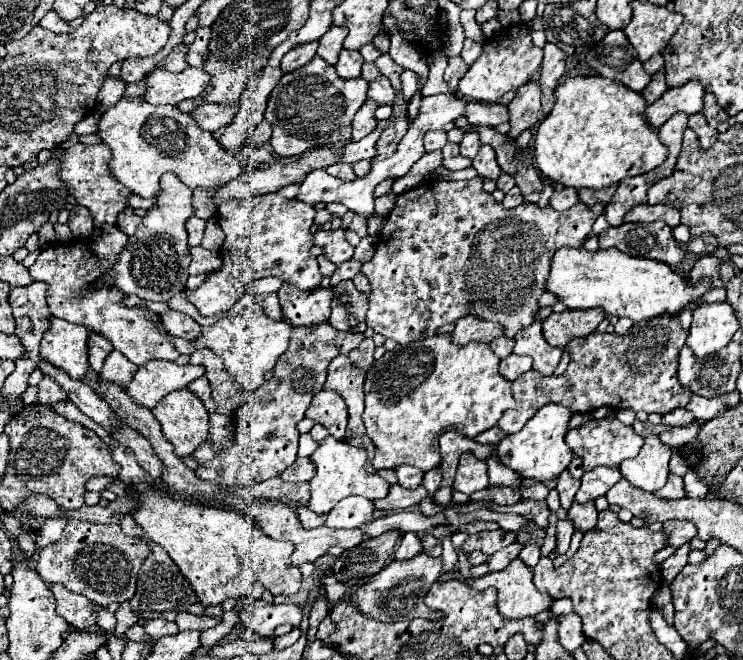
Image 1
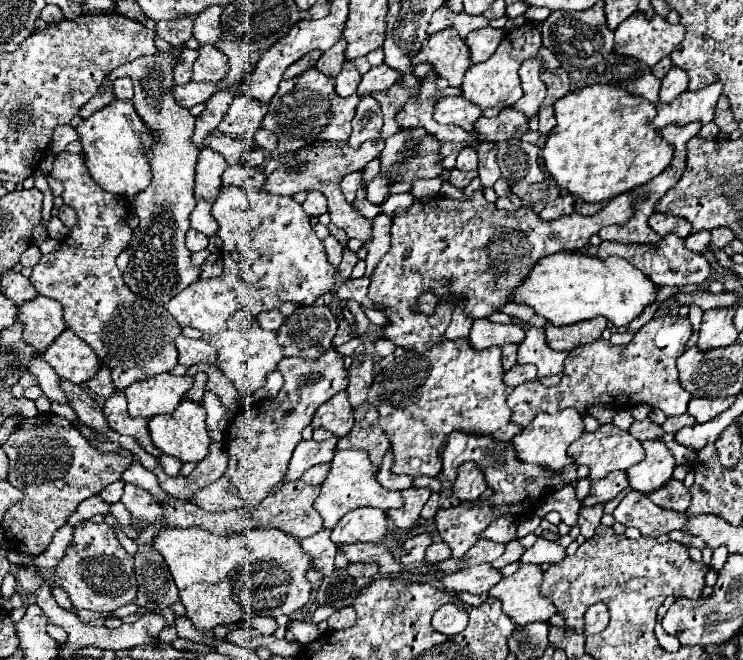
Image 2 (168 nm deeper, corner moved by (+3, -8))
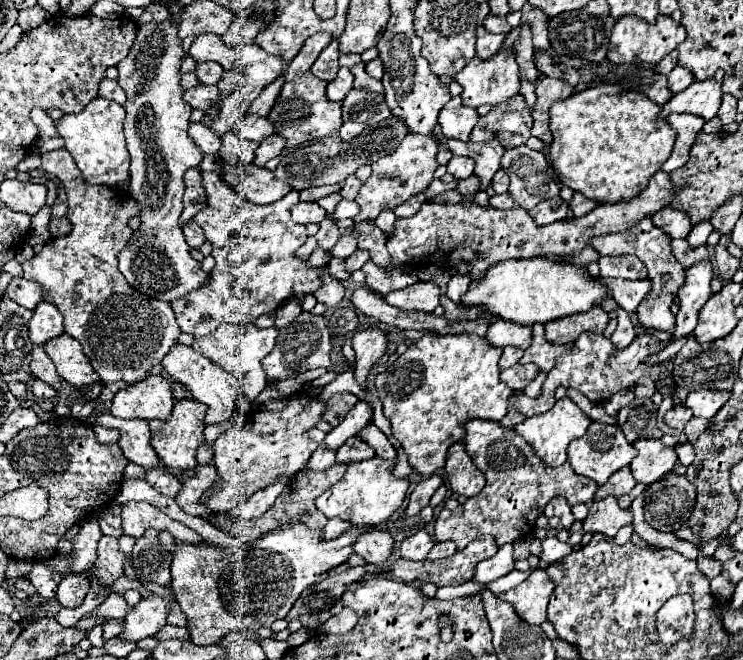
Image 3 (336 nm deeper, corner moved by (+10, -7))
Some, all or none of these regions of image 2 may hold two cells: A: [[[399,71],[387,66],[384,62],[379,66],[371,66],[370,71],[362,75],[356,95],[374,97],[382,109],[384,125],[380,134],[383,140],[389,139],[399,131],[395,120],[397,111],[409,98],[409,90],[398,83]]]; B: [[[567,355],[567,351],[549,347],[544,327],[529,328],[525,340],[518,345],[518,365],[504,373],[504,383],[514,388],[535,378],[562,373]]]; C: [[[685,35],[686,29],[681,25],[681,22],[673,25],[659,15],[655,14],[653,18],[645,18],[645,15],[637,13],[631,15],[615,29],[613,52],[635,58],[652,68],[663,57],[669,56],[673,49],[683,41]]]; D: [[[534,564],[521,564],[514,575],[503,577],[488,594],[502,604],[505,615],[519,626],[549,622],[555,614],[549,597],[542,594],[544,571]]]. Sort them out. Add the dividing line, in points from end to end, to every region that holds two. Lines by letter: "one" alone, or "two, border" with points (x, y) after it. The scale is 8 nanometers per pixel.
A: two, border (397, 82), (385, 90), (372, 91), (370, 94)
B: two, border (518, 364), (531, 364), (536, 369), (538, 377)
C: one
D: one

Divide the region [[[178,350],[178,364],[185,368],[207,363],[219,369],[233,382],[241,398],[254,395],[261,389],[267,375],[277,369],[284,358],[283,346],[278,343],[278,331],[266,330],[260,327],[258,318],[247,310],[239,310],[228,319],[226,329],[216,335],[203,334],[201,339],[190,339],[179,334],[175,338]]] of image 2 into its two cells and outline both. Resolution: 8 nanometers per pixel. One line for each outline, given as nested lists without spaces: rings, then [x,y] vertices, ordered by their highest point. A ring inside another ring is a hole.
[[[247,310],[237,311],[228,319],[226,329],[216,335],[203,334],[202,340],[216,349],[220,370],[233,382],[241,398],[254,395],[255,391],[261,389],[267,375],[275,371],[284,358],[283,346],[278,343],[278,331],[261,328],[258,318]]]
[[[179,334],[175,338],[175,345],[178,350],[178,364],[185,366],[185,368],[199,365],[199,363],[207,363],[220,370],[216,349],[202,338],[190,339]]]

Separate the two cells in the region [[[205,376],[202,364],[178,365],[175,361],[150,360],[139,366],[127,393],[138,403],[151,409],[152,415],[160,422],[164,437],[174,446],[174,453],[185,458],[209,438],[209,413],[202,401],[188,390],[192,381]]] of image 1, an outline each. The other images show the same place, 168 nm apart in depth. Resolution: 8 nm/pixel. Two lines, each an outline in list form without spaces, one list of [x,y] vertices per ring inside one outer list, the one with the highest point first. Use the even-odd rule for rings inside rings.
[[[150,360],[139,366],[127,393],[148,409],[154,409],[165,395],[187,389],[192,381],[205,376],[202,364],[178,365],[175,361]]]
[[[187,389],[172,391],[151,409],[152,415],[160,422],[164,437],[174,446],[174,453],[185,458],[209,438],[209,413],[202,401]]]

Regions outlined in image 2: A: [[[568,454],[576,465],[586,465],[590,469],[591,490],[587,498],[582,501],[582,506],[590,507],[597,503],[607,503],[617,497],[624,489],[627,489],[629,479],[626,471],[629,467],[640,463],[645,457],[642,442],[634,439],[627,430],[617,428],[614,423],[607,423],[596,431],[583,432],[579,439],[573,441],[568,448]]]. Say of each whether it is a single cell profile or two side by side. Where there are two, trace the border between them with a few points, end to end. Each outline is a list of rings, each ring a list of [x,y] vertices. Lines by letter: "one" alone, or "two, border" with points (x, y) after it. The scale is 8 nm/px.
A: two, border (625, 472), (619, 470), (612, 471), (605, 476), (590, 480)

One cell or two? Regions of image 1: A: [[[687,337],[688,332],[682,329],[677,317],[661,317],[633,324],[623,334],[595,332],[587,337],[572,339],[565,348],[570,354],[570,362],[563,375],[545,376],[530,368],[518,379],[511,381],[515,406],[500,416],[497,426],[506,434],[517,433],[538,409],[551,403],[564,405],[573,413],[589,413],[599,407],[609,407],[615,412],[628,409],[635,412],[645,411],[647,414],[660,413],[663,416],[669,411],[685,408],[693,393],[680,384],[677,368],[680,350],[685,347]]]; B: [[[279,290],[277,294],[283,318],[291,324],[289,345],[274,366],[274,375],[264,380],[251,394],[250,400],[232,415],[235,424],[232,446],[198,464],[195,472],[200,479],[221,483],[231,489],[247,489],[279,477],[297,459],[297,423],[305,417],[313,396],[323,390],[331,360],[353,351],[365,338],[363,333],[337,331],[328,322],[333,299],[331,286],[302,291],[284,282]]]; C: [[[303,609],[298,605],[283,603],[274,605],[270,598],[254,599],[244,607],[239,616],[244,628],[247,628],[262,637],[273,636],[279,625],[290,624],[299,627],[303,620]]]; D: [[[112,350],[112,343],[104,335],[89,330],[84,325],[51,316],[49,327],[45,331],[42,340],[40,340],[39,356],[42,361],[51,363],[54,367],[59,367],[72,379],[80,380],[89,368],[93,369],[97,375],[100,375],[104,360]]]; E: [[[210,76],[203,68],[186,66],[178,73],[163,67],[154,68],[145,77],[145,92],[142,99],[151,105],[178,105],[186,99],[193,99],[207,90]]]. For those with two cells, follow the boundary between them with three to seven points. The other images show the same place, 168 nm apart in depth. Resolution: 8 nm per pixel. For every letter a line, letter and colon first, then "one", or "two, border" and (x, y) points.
A: one
B: two, border (327, 322), (309, 325), (291, 326)
C: one
D: two, border (89, 330), (86, 340), (89, 367)
E: one

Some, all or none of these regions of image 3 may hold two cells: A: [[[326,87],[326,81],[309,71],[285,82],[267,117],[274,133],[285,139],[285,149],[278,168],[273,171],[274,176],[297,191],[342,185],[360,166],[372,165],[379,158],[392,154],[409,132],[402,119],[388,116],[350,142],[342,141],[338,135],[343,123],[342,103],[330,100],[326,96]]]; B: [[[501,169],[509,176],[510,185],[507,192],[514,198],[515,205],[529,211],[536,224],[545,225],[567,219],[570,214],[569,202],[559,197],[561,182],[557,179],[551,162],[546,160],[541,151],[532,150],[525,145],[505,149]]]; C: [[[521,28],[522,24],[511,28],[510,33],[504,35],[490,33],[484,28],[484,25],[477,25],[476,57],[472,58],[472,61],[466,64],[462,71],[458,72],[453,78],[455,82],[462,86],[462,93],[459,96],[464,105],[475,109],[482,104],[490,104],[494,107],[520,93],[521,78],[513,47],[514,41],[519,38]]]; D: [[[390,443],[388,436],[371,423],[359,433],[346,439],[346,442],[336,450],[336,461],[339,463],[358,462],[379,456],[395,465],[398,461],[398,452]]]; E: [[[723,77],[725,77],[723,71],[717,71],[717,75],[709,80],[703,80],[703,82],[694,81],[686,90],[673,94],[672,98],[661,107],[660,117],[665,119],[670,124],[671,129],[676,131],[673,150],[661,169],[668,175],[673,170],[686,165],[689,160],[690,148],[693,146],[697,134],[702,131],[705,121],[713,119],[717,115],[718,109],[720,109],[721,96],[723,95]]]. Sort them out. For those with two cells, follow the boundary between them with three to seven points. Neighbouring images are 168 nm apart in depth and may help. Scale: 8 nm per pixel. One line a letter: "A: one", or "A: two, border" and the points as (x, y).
A: two, border (337, 134), (331, 134), (297, 146), (285, 147)
B: two, border (558, 196), (542, 199), (529, 211)
C: two, border (506, 35), (499, 48), (489, 57), (486, 59), (476, 57)
D: two, border (359, 433), (368, 444), (376, 455)
E: two, border (664, 118), (672, 112), (684, 112), (698, 115), (704, 121)

